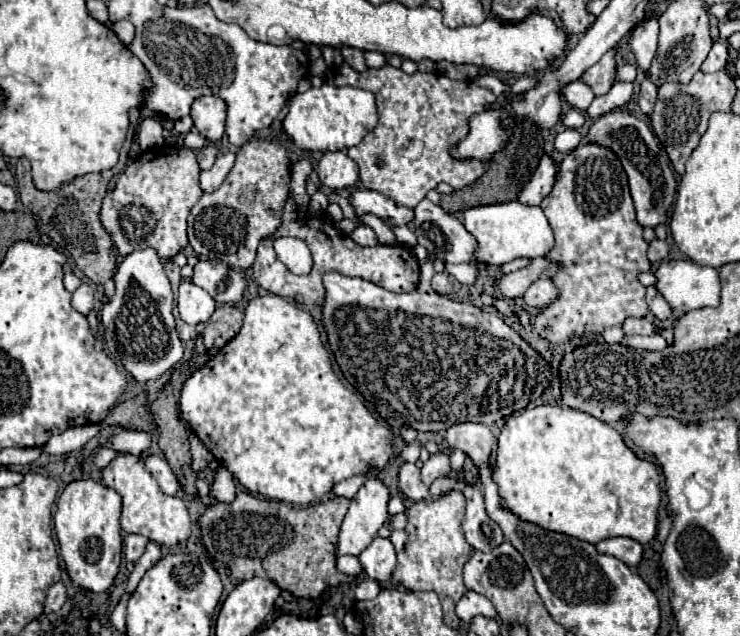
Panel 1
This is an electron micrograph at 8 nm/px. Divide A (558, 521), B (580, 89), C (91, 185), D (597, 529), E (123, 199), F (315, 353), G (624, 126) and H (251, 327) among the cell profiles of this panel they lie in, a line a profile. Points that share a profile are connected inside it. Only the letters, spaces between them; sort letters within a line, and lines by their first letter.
A D
B
C
E
F H
G

